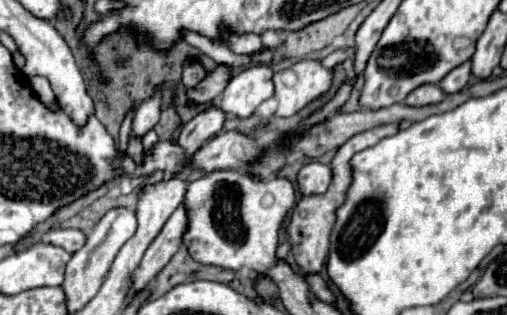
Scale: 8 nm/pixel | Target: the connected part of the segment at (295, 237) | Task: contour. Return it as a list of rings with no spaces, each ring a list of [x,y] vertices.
[[[392,124],[392,126],[378,126],[376,130],[368,130],[364,134],[358,134],[356,138],[350,138],[344,146],[340,146],[338,154],[334,156],[334,160],[330,162],[330,168],[332,168],[332,184],[330,188],[324,192],[324,194],[318,194],[318,196],[302,196],[296,206],[292,208],[290,212],[290,222],[286,226],[286,234],[288,234],[288,242],[290,242],[290,250],[296,258],[296,264],[298,268],[302,270],[304,276],[308,274],[320,274],[324,262],[326,262],[326,256],[328,256],[328,250],[330,250],[330,230],[336,222],[336,208],[344,202],[344,194],[348,190],[348,182],[352,180],[352,170],[348,166],[348,160],[352,158],[352,154],[364,150],[364,148],[370,148],[374,146],[376,142],[380,142],[382,138],[386,136],[392,136],[398,132],[398,124]]]

